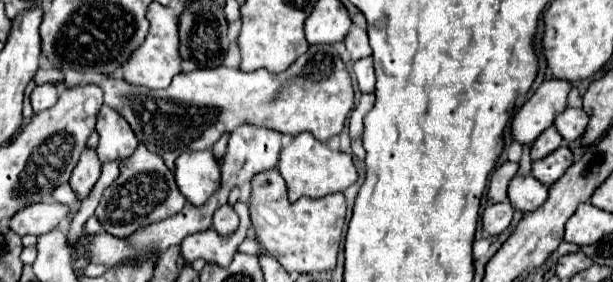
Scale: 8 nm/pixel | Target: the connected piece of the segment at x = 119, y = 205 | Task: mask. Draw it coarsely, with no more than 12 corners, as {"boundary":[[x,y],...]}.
{"boundary":[[146,146],[120,162],[96,216],[110,234],[144,228],[186,204]]}

